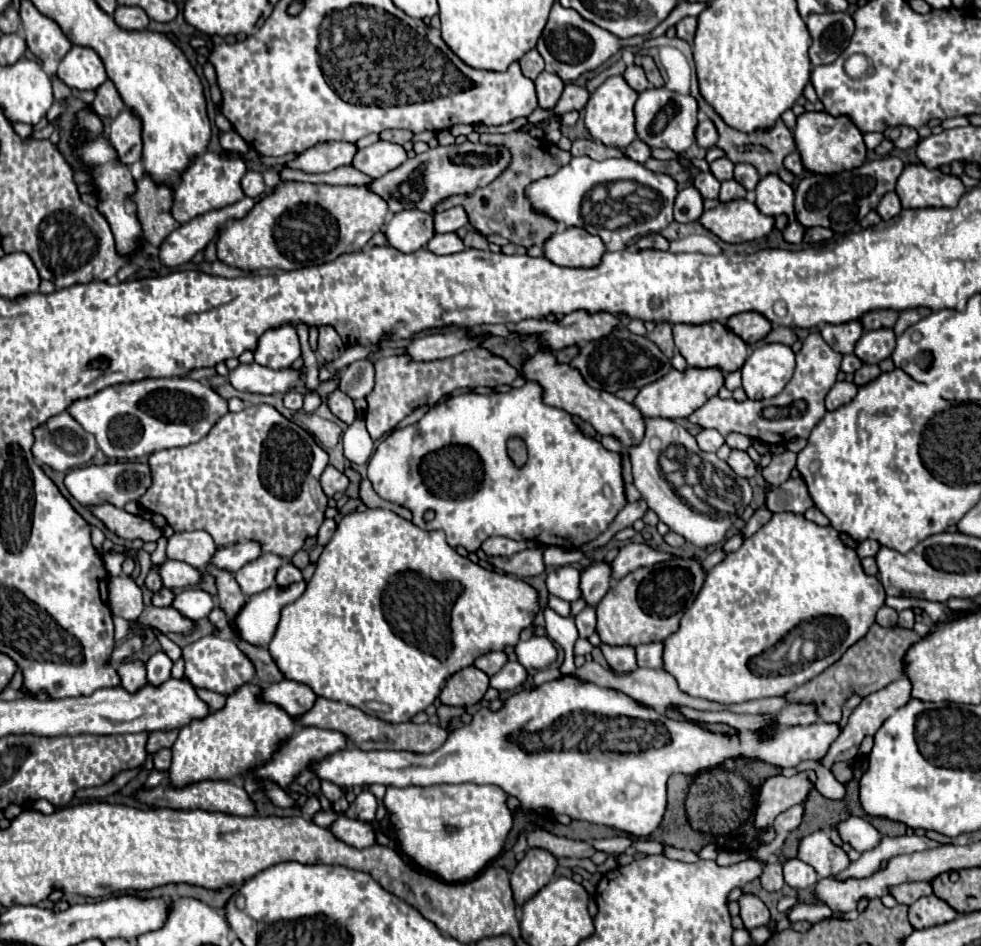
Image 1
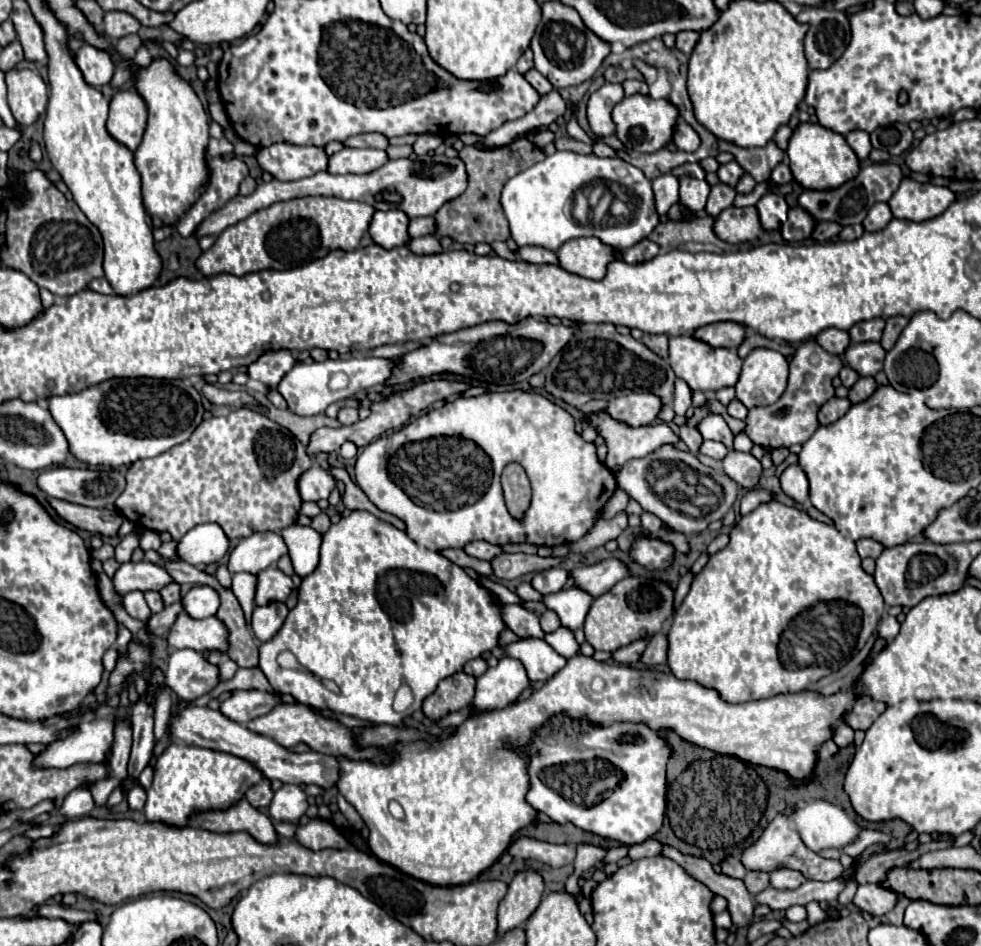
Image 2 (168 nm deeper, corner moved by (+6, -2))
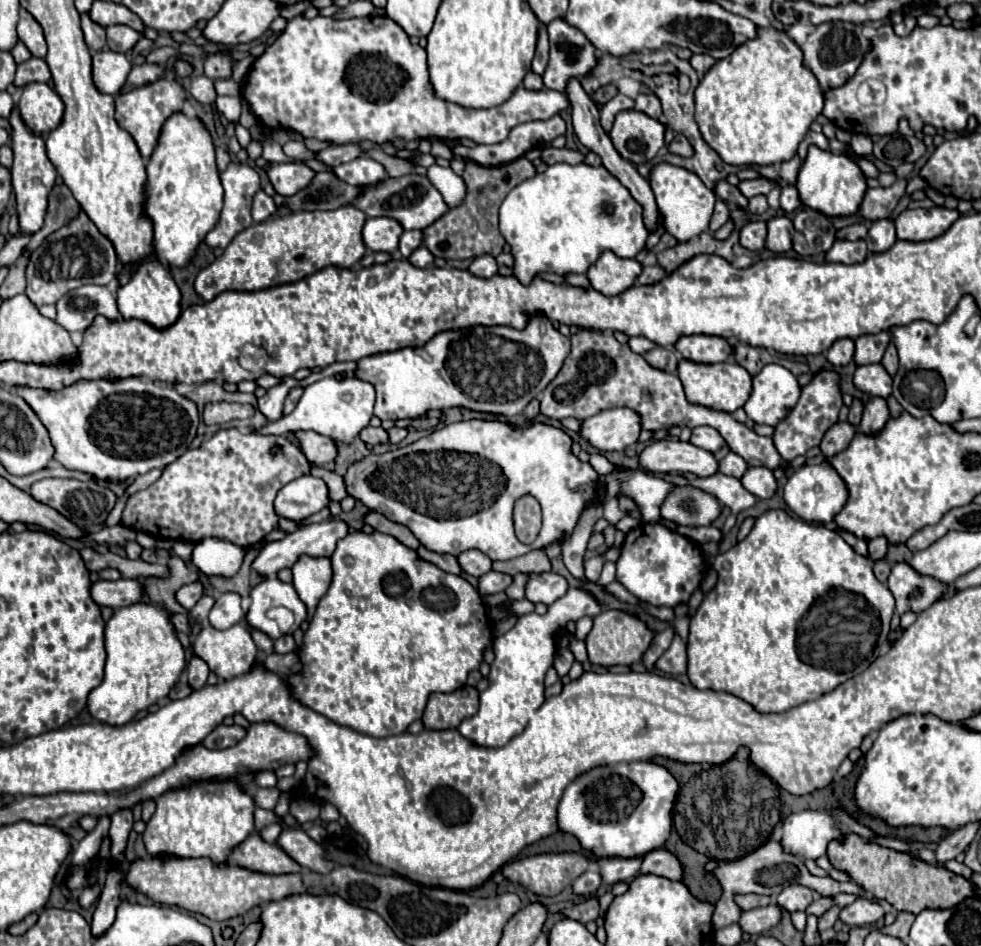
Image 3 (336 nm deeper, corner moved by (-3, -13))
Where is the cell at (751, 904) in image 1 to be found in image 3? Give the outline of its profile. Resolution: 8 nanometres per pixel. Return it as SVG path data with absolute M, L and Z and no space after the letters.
M663 848L653 850L653 852L643 856L641 872L665 876L669 880L683 880L683 866L681 866L679 858L675 854L671 854L669 850L663 850Z

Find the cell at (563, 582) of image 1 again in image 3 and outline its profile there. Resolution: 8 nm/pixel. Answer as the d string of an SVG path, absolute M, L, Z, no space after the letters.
M531 574L527 588L525 588L525 598L531 602L543 602L543 604L553 604L553 600L559 600L565 596L569 590L569 584L563 576L559 574Z

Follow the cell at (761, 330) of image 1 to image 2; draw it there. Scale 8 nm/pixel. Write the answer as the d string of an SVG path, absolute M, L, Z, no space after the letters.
M712 323L696 329L692 333L694 339L700 339L712 347L724 347L736 351L738 345L744 341L744 327L736 323Z

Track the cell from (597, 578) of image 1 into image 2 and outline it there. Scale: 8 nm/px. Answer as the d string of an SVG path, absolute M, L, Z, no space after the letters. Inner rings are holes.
M564 589L564 591L558 591L558 593L552 593L552 595L544 595L542 597L542 603L548 607L548 609L554 609L562 621L564 627L570 627L572 631L576 627L582 625L590 605L592 605L592 597L588 597L588 593L580 593L580 589ZM570 621L580 621L578 623L570 623ZM574 625L574 627L572 627Z

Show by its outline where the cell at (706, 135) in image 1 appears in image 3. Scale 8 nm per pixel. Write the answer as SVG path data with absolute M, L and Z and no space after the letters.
M675 134L675 138L673 138L671 144L669 144L669 150L671 150L673 154L677 154L677 156L683 156L683 158L693 156L693 146L691 146L689 140L685 140L685 136L681 136L681 134Z

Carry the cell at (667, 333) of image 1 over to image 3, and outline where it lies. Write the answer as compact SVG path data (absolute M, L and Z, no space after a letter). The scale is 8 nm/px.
M657 346L657 348L649 350L647 354L643 354L643 358L653 368L659 368L659 370L665 370L665 372L671 372L671 374L677 372L677 358L675 358L675 352L673 350L667 350L667 348Z

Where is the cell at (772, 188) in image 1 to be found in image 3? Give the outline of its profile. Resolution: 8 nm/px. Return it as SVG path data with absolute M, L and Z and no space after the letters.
M781 214L773 216L767 222L767 248L773 252L787 252L791 250L791 234L793 234L793 222Z

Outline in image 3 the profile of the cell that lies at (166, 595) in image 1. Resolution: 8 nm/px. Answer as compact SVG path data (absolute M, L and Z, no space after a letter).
M193 582L193 584L181 586L181 588L175 592L177 602L179 602L185 610L191 610L201 596L203 596L203 584L201 584L201 582Z

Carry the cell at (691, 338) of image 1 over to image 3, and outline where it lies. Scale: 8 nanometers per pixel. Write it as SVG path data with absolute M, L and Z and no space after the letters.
M681 360L679 362L679 378L685 388L685 396L693 404L701 404L707 408L723 410L723 412L733 412L741 408L749 394L751 394L751 376L745 368L739 364L723 362L723 364L697 364L693 360Z

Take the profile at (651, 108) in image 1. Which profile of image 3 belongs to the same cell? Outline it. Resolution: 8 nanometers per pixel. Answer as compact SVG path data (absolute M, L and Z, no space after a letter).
M619 112L609 132L615 150L631 164L643 164L657 156L665 144L665 124L645 116L645 112Z

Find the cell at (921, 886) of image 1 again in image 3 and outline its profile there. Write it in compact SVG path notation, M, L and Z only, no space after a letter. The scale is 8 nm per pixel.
M859 898L851 906L845 906L839 918L849 926L869 926L885 916L885 908L881 902L873 898Z

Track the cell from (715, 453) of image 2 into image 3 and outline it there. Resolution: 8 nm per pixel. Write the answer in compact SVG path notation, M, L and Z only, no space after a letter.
M729 452L725 458L719 460L719 472L721 474L727 474L727 476L735 476L735 478L741 478L747 470L747 462L737 456L735 452Z

